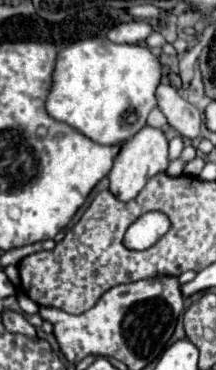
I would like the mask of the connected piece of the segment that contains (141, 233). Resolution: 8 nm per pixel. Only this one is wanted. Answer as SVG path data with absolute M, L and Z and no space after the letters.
M150 211L138 217L124 235L124 247L130 251L150 249L158 239L170 231L170 219L160 211Z

